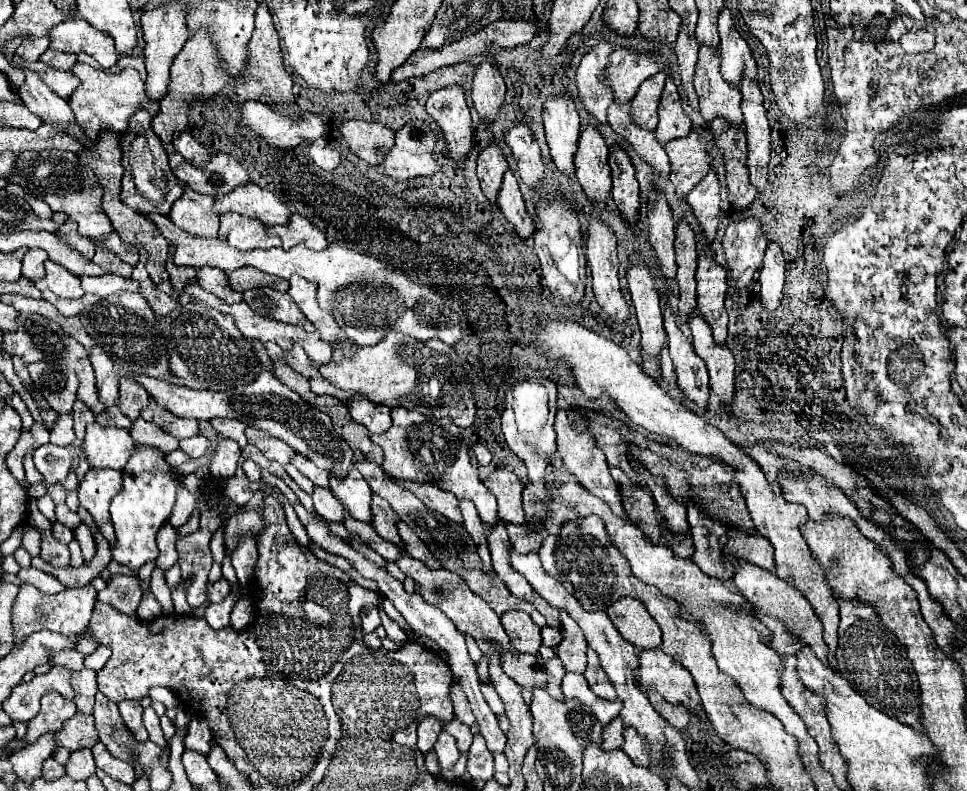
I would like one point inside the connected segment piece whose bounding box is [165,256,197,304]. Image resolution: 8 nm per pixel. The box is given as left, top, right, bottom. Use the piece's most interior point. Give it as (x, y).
(181, 276)

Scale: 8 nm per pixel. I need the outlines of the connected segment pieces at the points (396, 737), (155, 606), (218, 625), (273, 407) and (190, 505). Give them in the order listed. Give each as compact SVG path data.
M411 722L411 726L403 726L403 730L395 730L395 734L391 734L391 742L395 742L395 746L417 746L417 724L419 722Z
M147 594L147 596L141 600L141 604L139 604L139 608L137 608L137 616L139 616L141 620L145 620L145 622L151 622L151 620L155 620L157 616L161 616L161 606L159 606L159 602L153 598L153 594Z
M231 594L225 602L221 602L221 604L211 604L211 606L207 608L207 612L205 612L205 620L207 620L215 630L221 630L221 628L229 626L229 614L231 614L235 602L237 602L237 594Z
M263 370L255 382L249 382L247 386L239 386L235 390L225 392L211 392L211 390L191 390L191 388L179 388L171 386L167 382L137 376L137 382L151 394L163 408L177 416L195 418L195 420L213 420L213 418L237 418L247 422L249 426L257 426L265 432L269 432L273 438L279 438L287 442L295 452L309 458L313 464L325 468L329 474L345 476L349 470L349 464L353 460L353 452L349 444L335 434L331 418L323 414L321 410L315 410L309 402L305 402L297 392L281 384L273 374L267 374Z
M179 492L179 494L177 494L175 508L173 508L173 514L171 514L171 518L169 518L169 524L171 524L173 528L179 528L181 524L185 524L185 522L191 518L193 510L197 510L197 508L199 508L199 504L197 504L197 498L195 498L193 494L189 494L189 492Z

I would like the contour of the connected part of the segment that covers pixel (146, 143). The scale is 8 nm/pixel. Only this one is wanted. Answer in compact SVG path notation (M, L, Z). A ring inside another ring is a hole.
M137 112L135 116L131 116L129 120L129 128L121 134L121 146L123 146L123 166L125 166L125 176L123 176L123 190L121 190L121 200L127 202L127 206L131 206L137 212L159 212L159 214L167 214L173 206L173 202L183 194L183 182L179 182L179 178L175 178L169 162L167 162L167 152L163 150L159 138L153 132L151 114L147 112ZM137 164L145 164L147 168L147 180L143 182L143 176L139 178L135 170Z

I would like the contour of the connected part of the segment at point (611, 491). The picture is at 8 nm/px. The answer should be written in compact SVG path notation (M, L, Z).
M559 410L557 418L555 418L555 434L557 434L557 452L563 458L567 470L571 470L571 474L575 474L579 478L579 482L583 482L583 486L595 494L597 498L603 498L603 502L609 504L609 508L623 520L627 520L627 514L621 506L621 494L617 484L613 482L611 474L609 474L609 466L605 462L605 454L603 450L599 450L595 438L591 438L591 434L587 432L577 432L569 420L569 412L567 410Z

